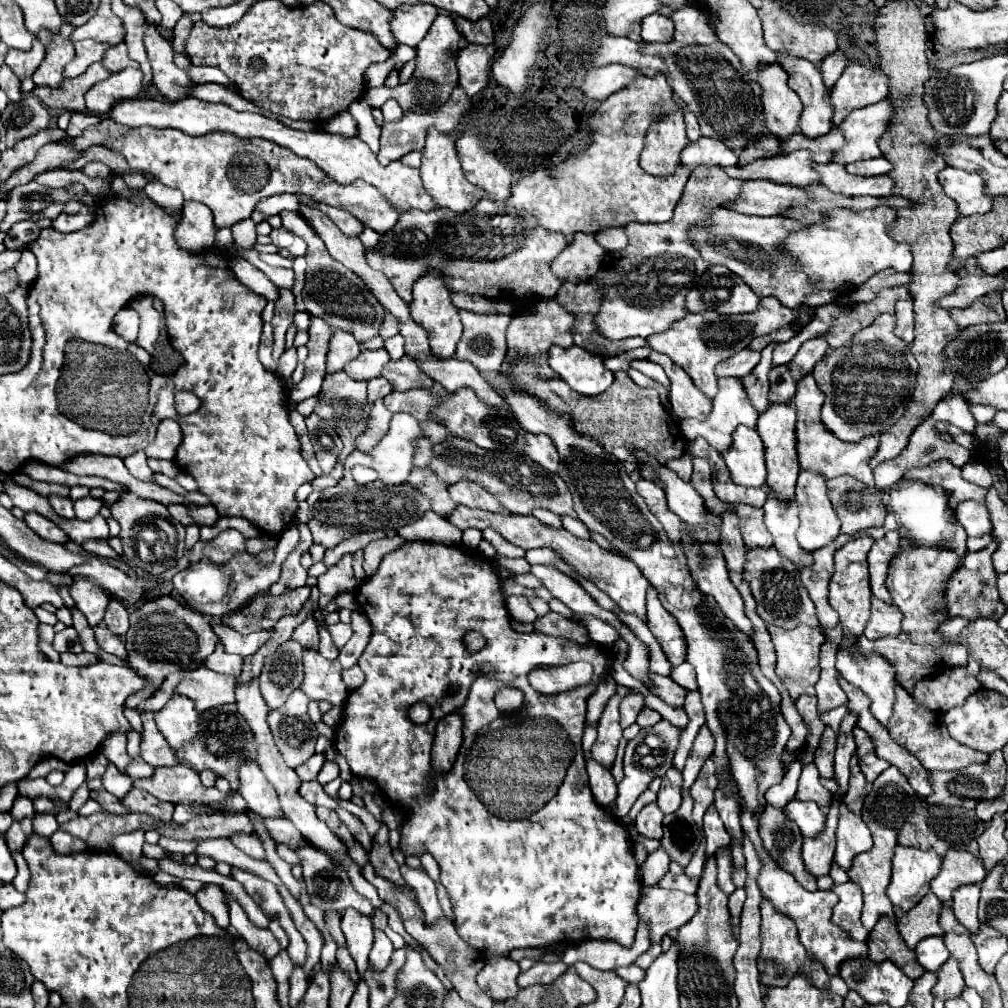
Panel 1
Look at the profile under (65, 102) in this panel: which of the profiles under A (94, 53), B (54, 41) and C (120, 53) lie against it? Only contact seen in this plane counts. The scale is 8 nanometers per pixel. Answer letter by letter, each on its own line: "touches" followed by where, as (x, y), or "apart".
A: touches (84, 72)
B: touches (49, 85)
C: touches (105, 68)

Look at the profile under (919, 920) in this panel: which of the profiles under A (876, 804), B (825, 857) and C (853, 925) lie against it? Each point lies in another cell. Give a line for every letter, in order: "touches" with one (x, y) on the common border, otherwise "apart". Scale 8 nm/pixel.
A: touches (894, 913)
B: apart
C: apart

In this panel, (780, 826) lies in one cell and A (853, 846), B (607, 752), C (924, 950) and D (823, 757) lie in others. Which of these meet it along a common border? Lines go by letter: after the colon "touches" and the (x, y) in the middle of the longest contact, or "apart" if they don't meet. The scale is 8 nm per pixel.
A: apart
B: apart
C: apart
D: apart

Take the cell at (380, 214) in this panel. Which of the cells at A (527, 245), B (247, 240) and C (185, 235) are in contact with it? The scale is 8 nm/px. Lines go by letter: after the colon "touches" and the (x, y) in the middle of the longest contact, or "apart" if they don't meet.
A: touches (391, 227)
B: touches (240, 220)
C: touches (208, 207)

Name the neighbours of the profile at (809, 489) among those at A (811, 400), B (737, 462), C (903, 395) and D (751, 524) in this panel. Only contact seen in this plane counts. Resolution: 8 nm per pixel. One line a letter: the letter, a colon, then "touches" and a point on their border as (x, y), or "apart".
A: touches (814, 472)
B: apart
C: apart
D: apart

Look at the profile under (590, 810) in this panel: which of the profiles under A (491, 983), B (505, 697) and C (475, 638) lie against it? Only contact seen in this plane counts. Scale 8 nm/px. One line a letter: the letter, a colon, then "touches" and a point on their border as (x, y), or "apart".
A: touches (497, 955)
B: touches (518, 689)
C: touches (466, 646)

